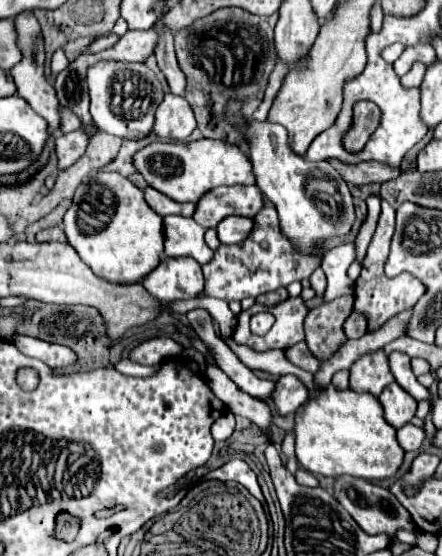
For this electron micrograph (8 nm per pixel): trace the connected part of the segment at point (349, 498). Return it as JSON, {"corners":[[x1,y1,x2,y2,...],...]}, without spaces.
{"corners":[[337,478,333,496,345,506,345,510,349,510,349,514,367,534,387,534,389,538,395,538,397,530,413,530,413,518,407,508,387,488,373,482,365,482,361,478]]}

